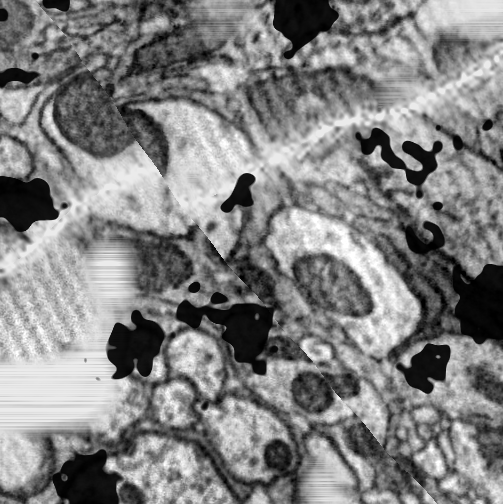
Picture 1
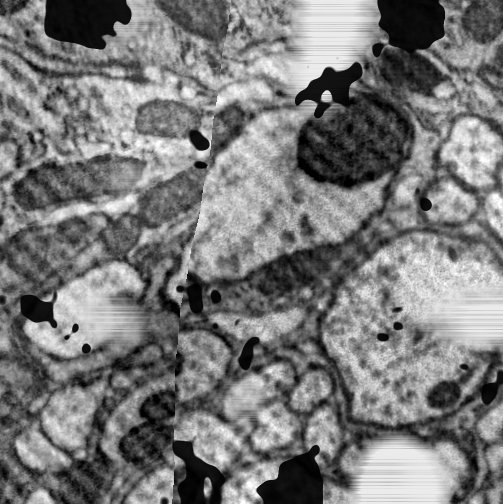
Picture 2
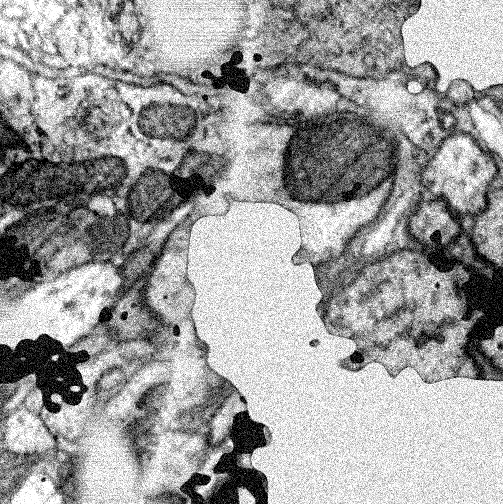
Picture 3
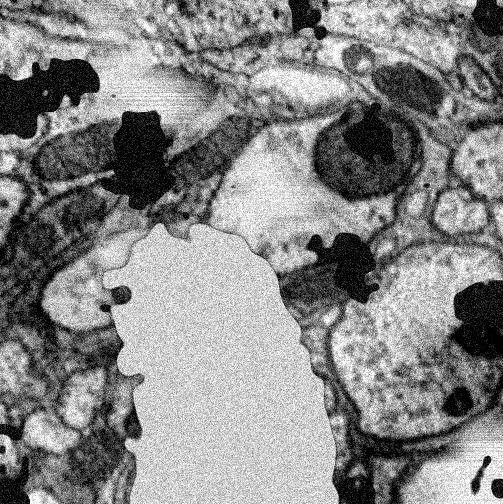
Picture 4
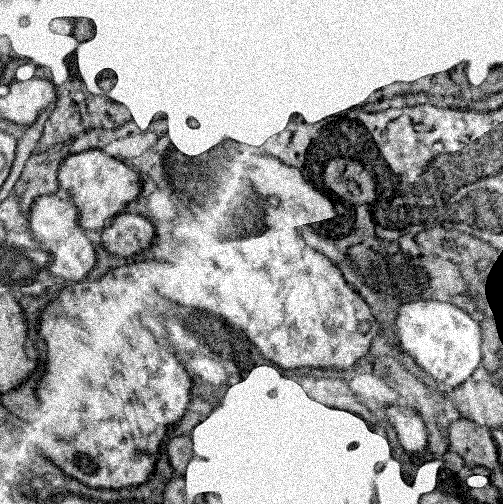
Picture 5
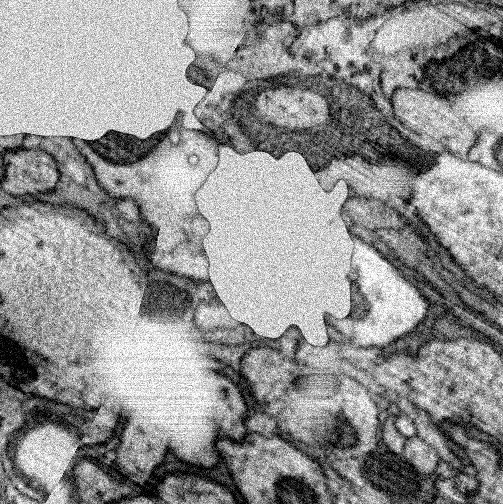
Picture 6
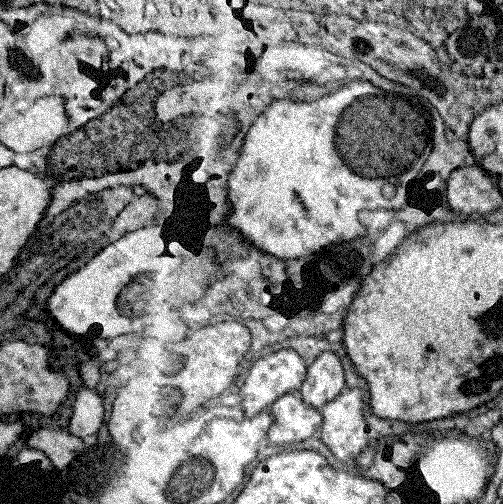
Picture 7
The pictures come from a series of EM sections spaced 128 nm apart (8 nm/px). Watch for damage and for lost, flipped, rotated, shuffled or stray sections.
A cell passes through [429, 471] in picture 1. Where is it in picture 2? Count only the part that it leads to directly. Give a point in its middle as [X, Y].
[33, 448]

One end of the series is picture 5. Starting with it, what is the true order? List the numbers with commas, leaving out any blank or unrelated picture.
5, 3, 2, 4, 7, 6, 1

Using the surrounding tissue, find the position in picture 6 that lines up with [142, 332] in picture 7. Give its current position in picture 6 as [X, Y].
[352, 339]

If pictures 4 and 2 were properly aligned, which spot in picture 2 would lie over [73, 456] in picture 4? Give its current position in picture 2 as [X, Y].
[71, 476]

